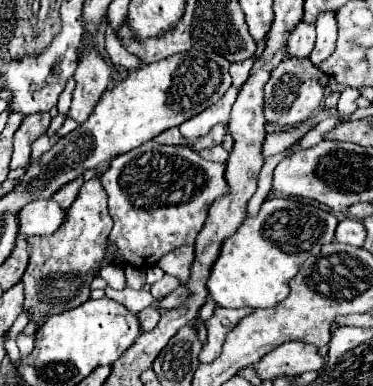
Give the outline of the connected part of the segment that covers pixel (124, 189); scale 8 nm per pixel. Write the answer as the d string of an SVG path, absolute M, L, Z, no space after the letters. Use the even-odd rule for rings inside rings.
M146 141L144 145L128 151L128 153L120 153L116 155L110 165L108 165L108 171L104 173L106 169L102 169L102 187L106 189L108 193L108 211L110 211L110 217L114 219L114 227L112 227L112 233L110 233L110 241L114 241L116 245L116 251L118 251L118 257L126 263L126 265L132 265L132 267L150 267L150 265L156 265L160 261L160 257L164 257L166 253L182 247L182 245L192 245L196 235L200 233L206 217L208 217L208 205L220 197L220 193L224 193L226 185L224 185L224 163L214 163L214 161L206 161L202 159L196 151L192 151L190 147L186 145L160 145L156 141Z

